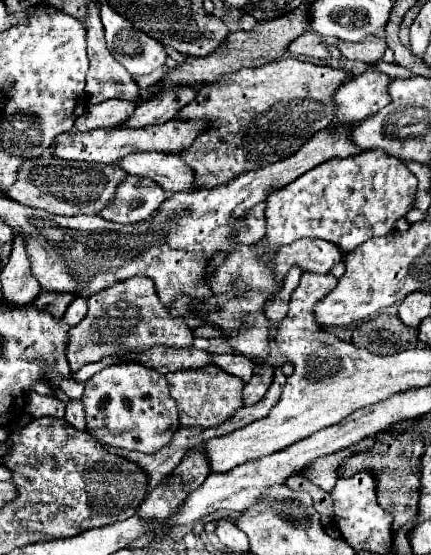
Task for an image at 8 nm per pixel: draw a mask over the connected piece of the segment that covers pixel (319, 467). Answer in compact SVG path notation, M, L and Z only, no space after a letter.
M373 436L361 440L359 444L355 444L353 448L345 448L339 454L335 452L333 456L323 456L321 460L315 460L313 464L309 464L309 476L315 484L319 484L325 492L331 492L335 482L337 482L337 466L341 464L341 460L345 460L345 456L351 456L353 452L361 452L365 448L369 448L369 444L373 444Z

